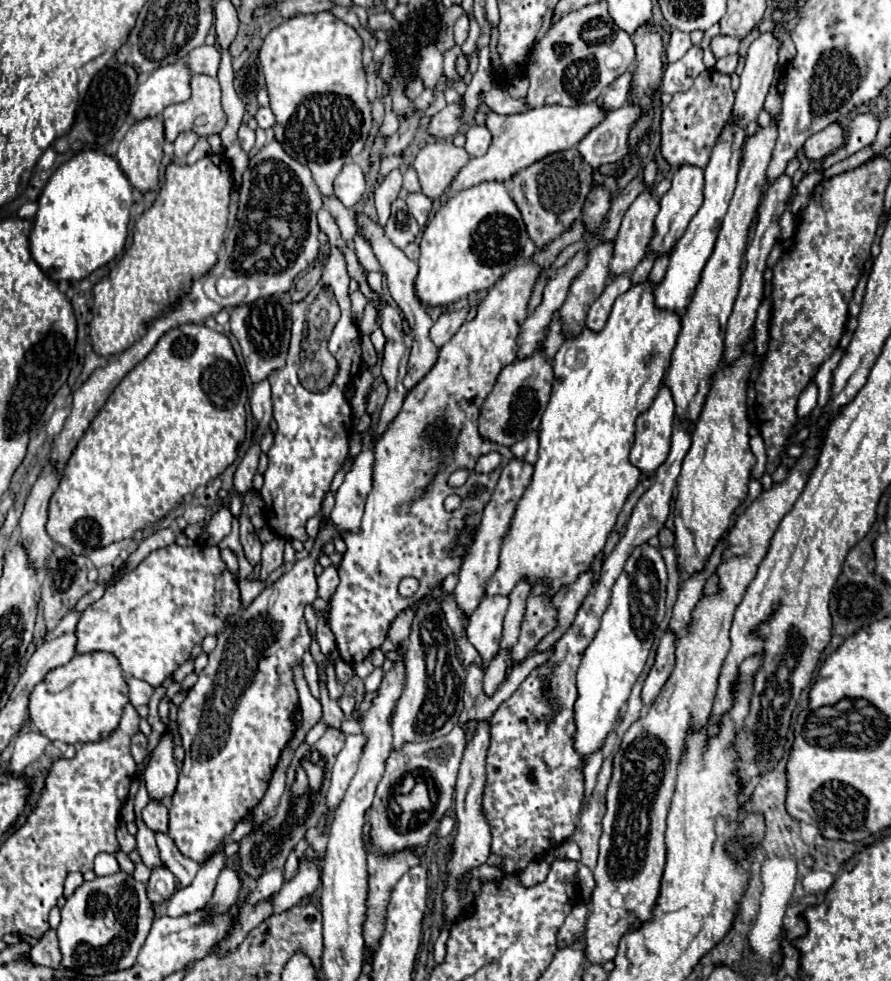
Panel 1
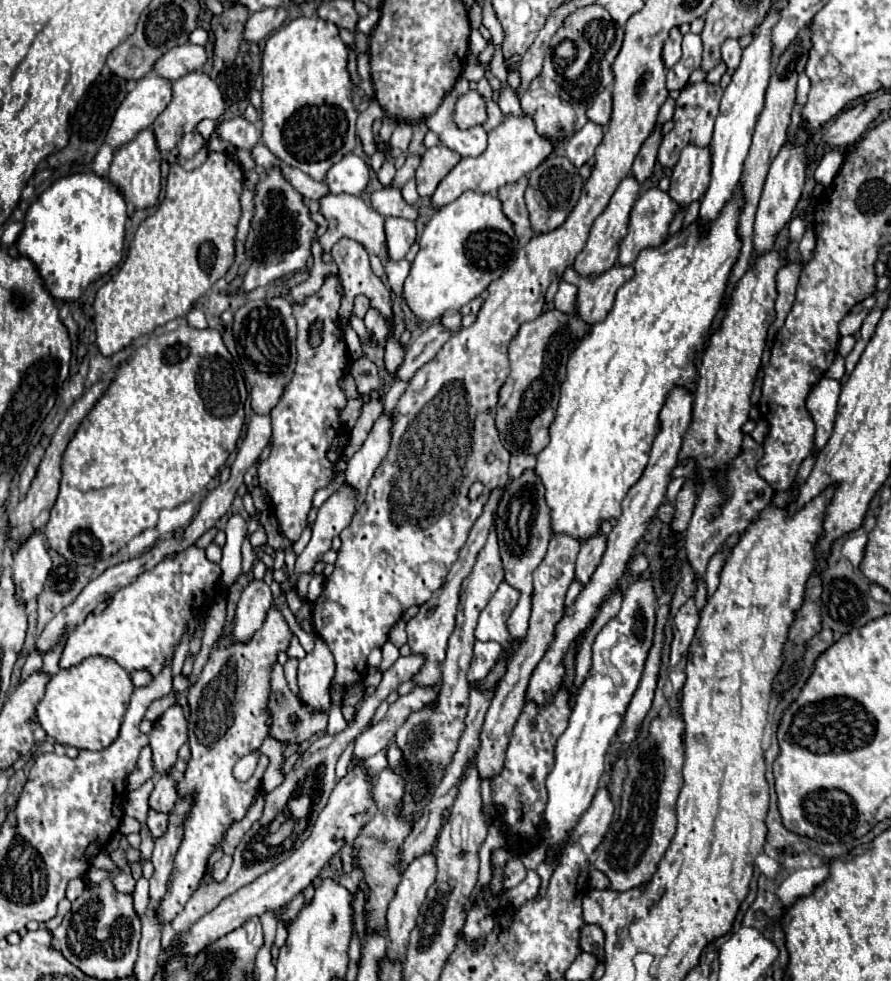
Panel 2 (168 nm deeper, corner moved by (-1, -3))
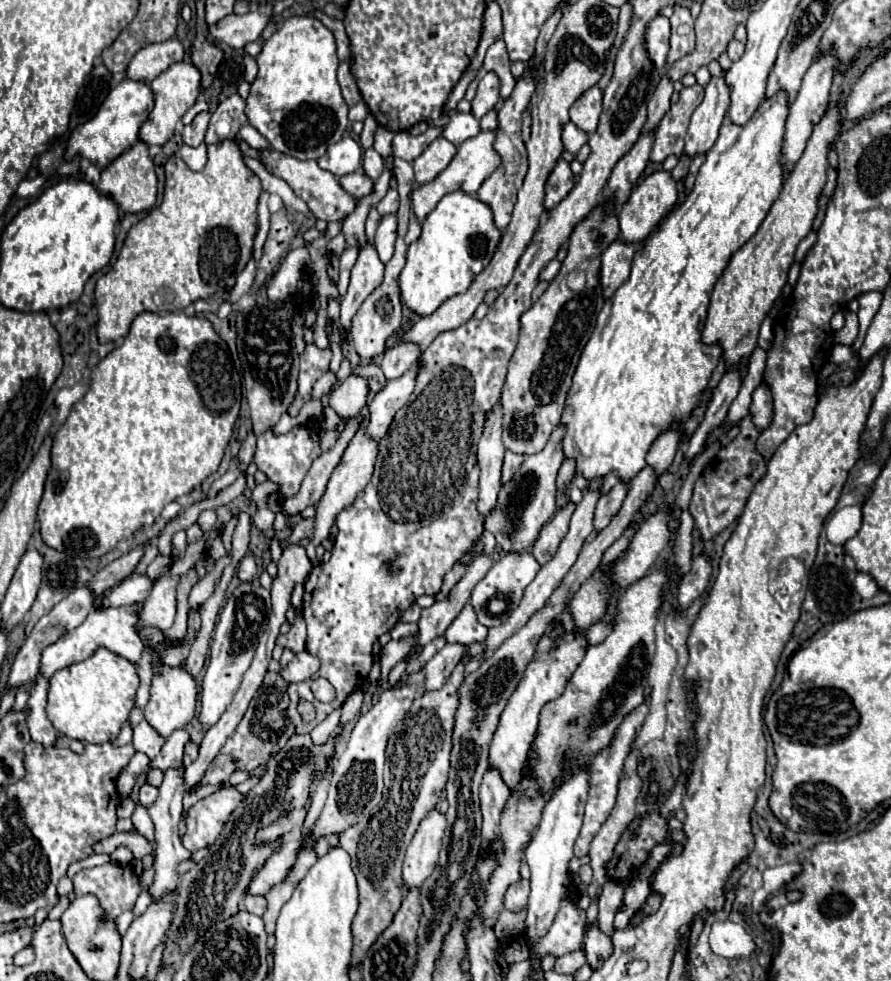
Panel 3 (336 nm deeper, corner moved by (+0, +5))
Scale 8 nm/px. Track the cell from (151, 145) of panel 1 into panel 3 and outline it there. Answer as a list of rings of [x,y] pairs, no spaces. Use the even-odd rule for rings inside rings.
[[[138,140],[134,146],[122,152],[108,168],[104,168],[98,190],[102,194],[112,196],[124,212],[150,210],[156,202],[156,172],[154,172],[154,160],[148,152],[148,144]]]

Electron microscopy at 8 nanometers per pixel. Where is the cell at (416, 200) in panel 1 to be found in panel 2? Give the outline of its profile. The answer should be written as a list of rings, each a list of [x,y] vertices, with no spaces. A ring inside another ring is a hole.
[[[381,188],[371,194],[371,206],[377,210],[381,216],[401,216],[415,220],[417,218],[417,208],[405,204],[401,198],[401,192],[397,188]]]

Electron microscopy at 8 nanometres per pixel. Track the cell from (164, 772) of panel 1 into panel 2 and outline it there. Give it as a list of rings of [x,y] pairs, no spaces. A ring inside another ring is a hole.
[[[173,704],[153,722],[153,730],[149,734],[153,762],[159,774],[173,768],[183,742],[187,742],[187,718],[183,714],[183,708],[179,704]]]

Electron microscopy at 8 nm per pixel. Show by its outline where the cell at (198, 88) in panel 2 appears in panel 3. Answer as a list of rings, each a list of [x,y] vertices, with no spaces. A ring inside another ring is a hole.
[[[176,62],[166,72],[162,72],[156,80],[152,80],[150,88],[156,96],[156,104],[148,120],[140,128],[140,140],[146,142],[148,146],[152,144],[164,146],[174,136],[176,122],[182,120],[182,116],[188,112],[188,108],[196,102],[198,94],[202,92],[202,76],[200,76],[200,70],[192,62]]]

